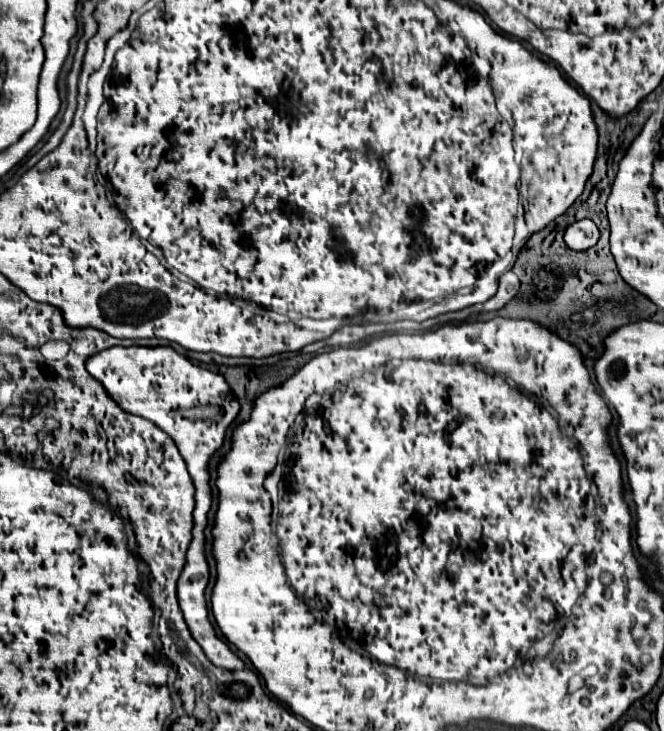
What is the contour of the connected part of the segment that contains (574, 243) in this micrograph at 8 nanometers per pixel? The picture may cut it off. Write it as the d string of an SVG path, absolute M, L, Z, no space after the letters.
M591 219L575 221L565 231L565 243L569 249L575 249L575 251L591 249L593 245L597 245L597 241L599 241L599 229Z

